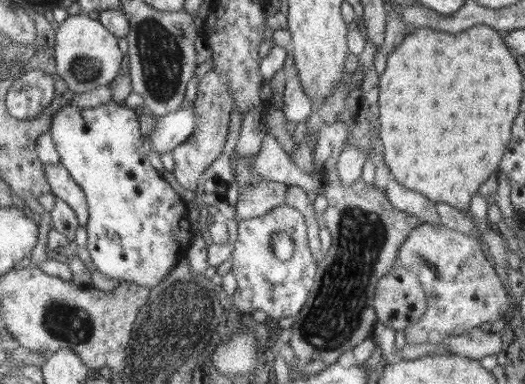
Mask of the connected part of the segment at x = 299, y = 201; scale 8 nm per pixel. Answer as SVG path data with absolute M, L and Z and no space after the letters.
M289 186L289 189L287 189L285 204L294 207L294 209L297 209L297 211L303 215L307 225L308 244L313 259L315 261L319 261L320 263L324 258L324 255L321 251L321 242L319 240L320 228L317 222L317 217L315 216L313 203L309 201L307 192L296 186Z

